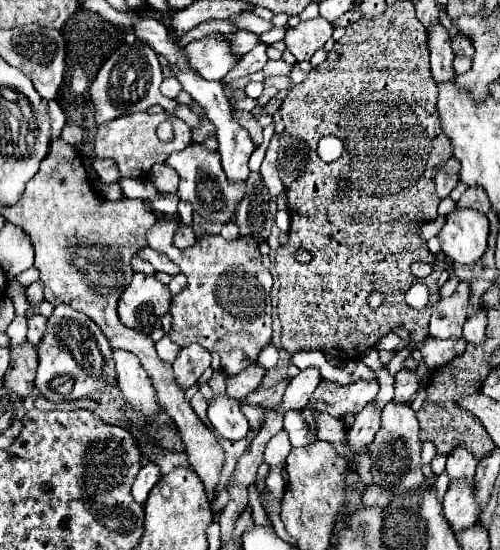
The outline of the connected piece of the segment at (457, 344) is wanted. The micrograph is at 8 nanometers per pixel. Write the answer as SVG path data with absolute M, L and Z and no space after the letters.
M428 337L424 341L424 345L420 347L420 353L422 353L424 363L428 365L428 369L438 369L438 367L446 365L448 361L452 361L454 357L462 355L466 345L468 343L462 337L448 339L448 341L438 341L438 339Z

